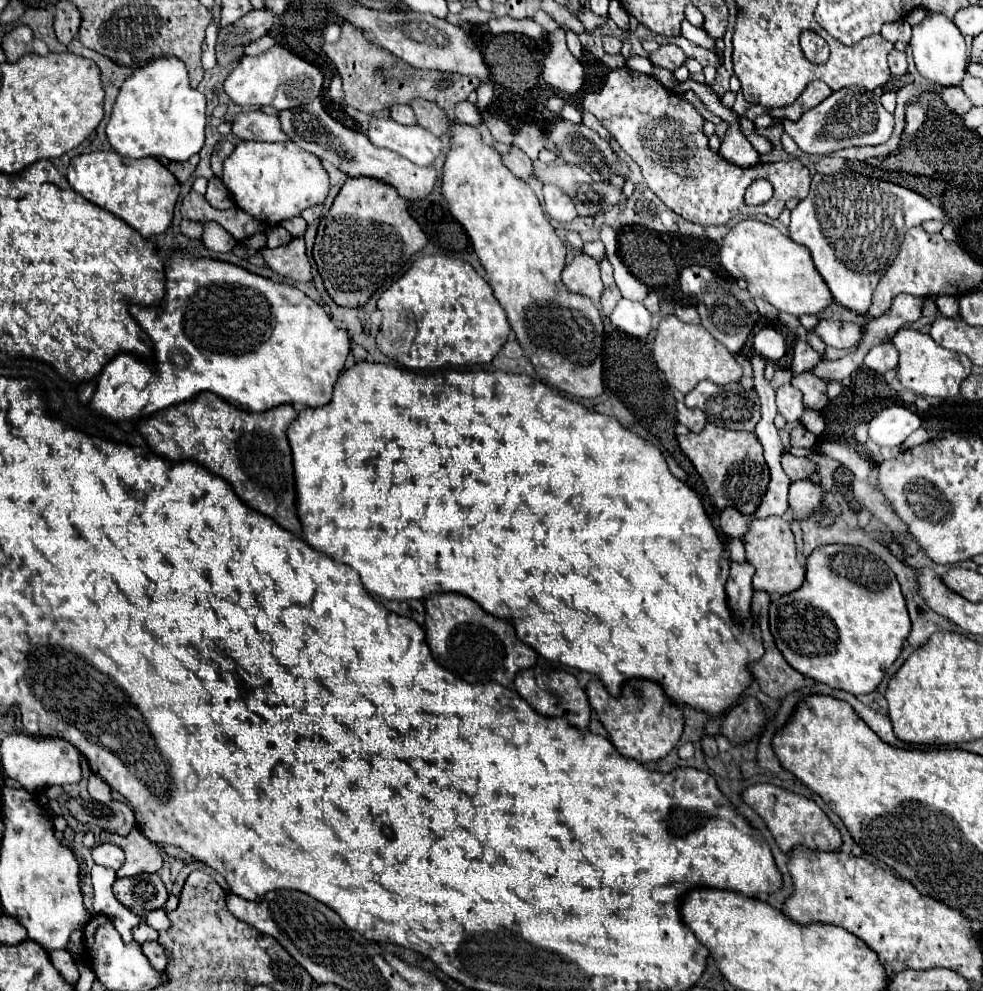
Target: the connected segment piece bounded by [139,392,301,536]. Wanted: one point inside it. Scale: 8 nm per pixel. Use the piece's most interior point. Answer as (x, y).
(250, 451)

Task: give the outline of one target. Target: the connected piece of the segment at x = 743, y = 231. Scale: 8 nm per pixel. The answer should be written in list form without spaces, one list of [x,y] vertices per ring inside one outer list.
[[[759,220],[739,222],[723,238],[719,256],[721,266],[735,280],[747,282],[747,290],[753,298],[763,298],[781,312],[793,316],[817,314],[833,302],[831,292],[819,272],[815,272],[815,264],[811,262],[811,254],[805,252],[805,246],[795,244],[771,224]]]

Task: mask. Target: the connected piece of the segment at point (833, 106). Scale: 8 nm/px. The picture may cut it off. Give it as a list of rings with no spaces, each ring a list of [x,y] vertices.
[[[849,86],[833,92],[819,106],[805,112],[797,122],[782,120],[785,132],[807,154],[833,154],[851,146],[877,146],[885,144],[893,134],[893,114],[889,114],[875,92]]]

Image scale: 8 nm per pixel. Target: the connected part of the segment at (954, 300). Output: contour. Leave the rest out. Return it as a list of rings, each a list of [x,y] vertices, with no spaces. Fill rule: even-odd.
[[[939,296],[937,308],[945,318],[957,318],[959,314],[959,298],[957,296]]]

